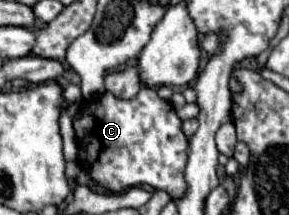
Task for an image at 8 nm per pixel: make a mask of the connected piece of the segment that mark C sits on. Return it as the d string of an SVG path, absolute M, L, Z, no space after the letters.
M142 86L132 100L122 100L106 92L100 98L86 102L82 118L74 120L80 146L78 158L88 162L92 178L112 192L148 184L152 188L168 190L172 198L180 198L186 190L182 172L188 148L188 138L180 124L170 102L162 100L154 88Z

